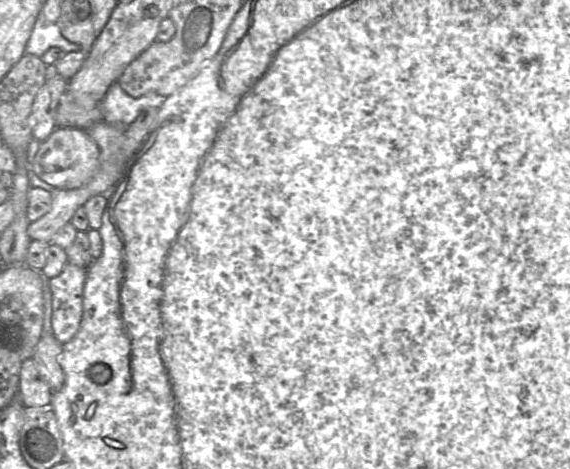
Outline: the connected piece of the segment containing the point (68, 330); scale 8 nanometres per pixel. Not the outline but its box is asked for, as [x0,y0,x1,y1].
[48,262,87,345]

